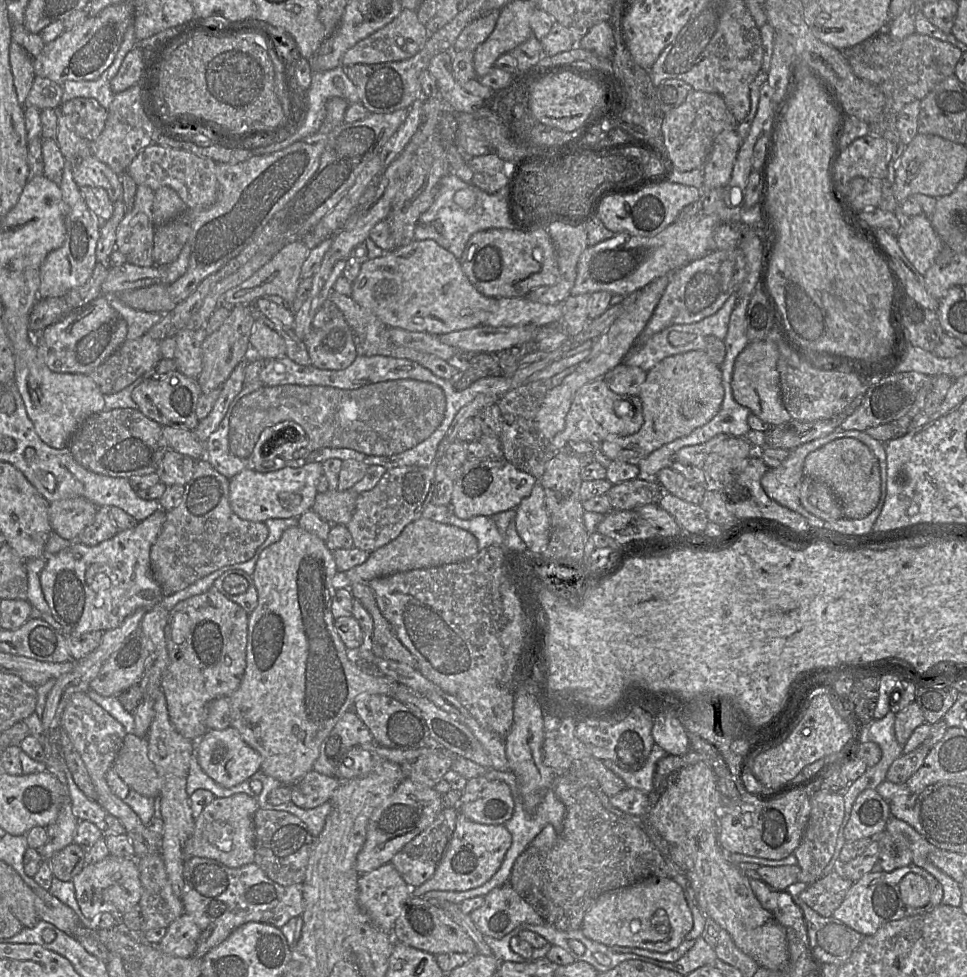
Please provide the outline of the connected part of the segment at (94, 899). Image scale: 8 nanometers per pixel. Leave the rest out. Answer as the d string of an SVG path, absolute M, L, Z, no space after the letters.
M112 854L95 864L85 865L72 881L78 905L88 919L93 919L103 912L120 918L139 903L142 894L136 859L123 859Z

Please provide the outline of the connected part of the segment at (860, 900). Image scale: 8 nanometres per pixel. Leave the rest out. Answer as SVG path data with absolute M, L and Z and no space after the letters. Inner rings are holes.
M913 864L893 870L892 872L870 872L856 881L848 890L841 905L832 917L843 922L863 936L873 935L883 925L909 916L926 914L942 904L943 889L941 884L924 869ZM909 873L914 873L926 880L930 889L930 901L921 908L906 905L900 895L900 881Z

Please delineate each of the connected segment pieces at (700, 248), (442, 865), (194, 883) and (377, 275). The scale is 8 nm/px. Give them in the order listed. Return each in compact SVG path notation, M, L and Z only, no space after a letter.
M695 215L687 221L675 221L652 237L618 233L594 246L588 246L577 265L577 277L570 295L607 291L624 297L644 288L653 280L672 274L679 268L716 250L713 233L722 222L718 216Z
M458 812L455 830L434 875L421 886L414 888L412 896L422 897L428 891L466 891L482 886L498 871L511 845L512 835L504 824L475 823Z
M193 856L184 867L182 903L184 911L192 916L201 931L193 957L202 959L209 950L222 943L235 929L247 922L267 923L280 929L291 918L301 916L304 910L303 885L282 886L271 880L255 863L229 868L216 860Z
M432 239L413 240L405 246L387 251L381 257L365 261L352 282L350 297L370 310L387 327L436 336L483 325L498 306L498 299L482 295L470 283L460 260Z

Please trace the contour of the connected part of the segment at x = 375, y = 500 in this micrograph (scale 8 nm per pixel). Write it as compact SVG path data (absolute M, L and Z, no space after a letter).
M477 395L455 416L447 433L438 445L435 459L425 467L402 466L386 470L377 485L369 491L358 495L356 507L350 522L346 525L354 547L372 553L378 548L396 539L403 529L422 517L433 495L433 481L438 461L445 455L447 448L457 439L458 431L468 419L473 419L482 409L497 404L500 396Z

